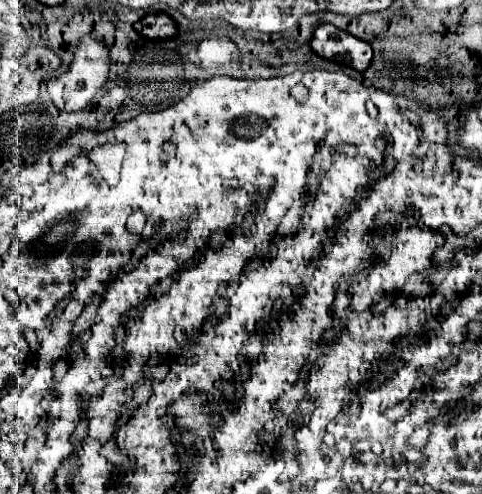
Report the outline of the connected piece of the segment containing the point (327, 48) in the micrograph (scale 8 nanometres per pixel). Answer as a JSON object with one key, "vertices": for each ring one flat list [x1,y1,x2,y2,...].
{"vertices":[[319,25,311,39,311,51,321,59,343,63,365,71,371,63,373,51,367,41,361,41,345,31,339,31,333,25]]}

